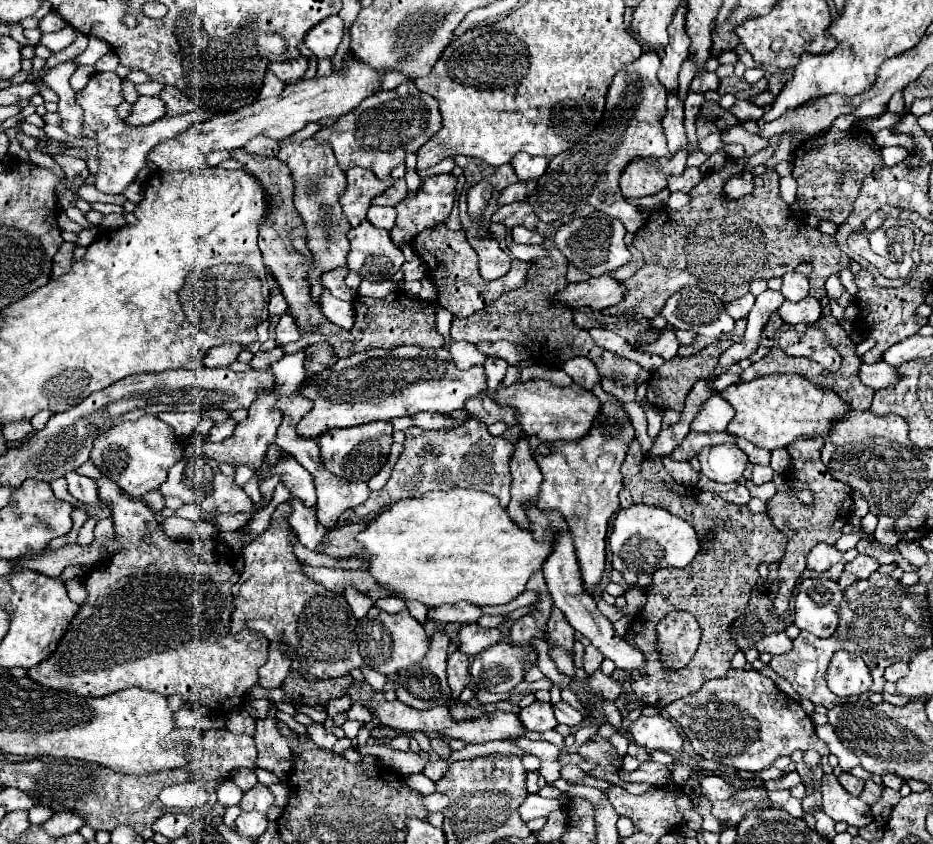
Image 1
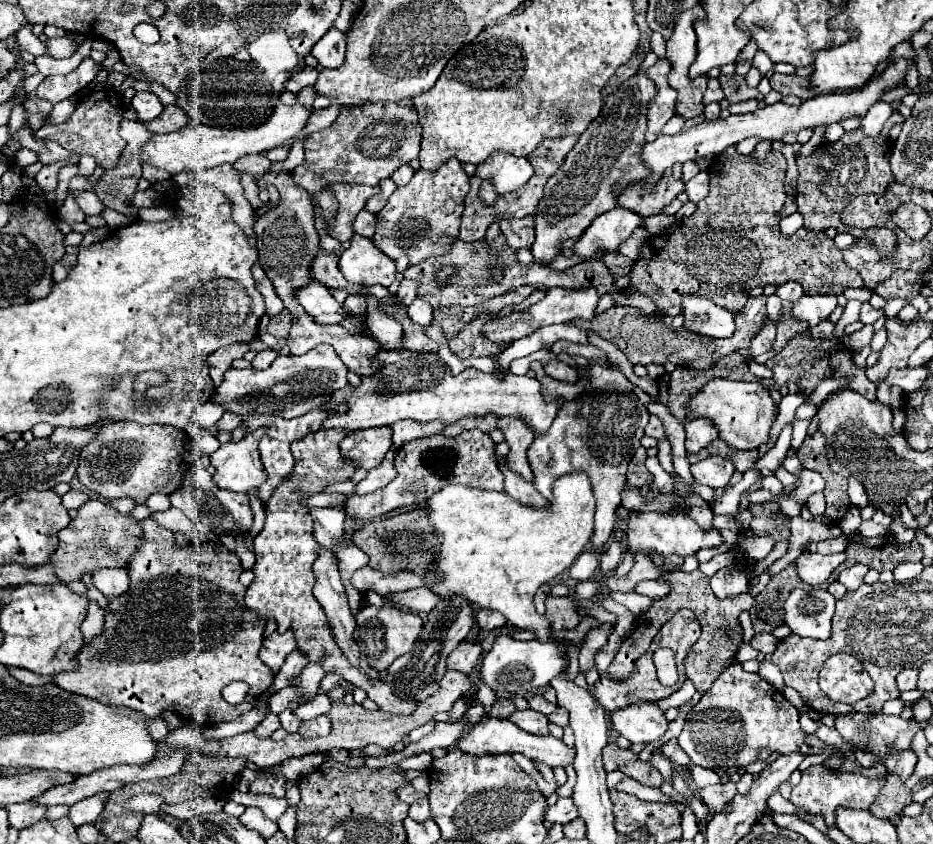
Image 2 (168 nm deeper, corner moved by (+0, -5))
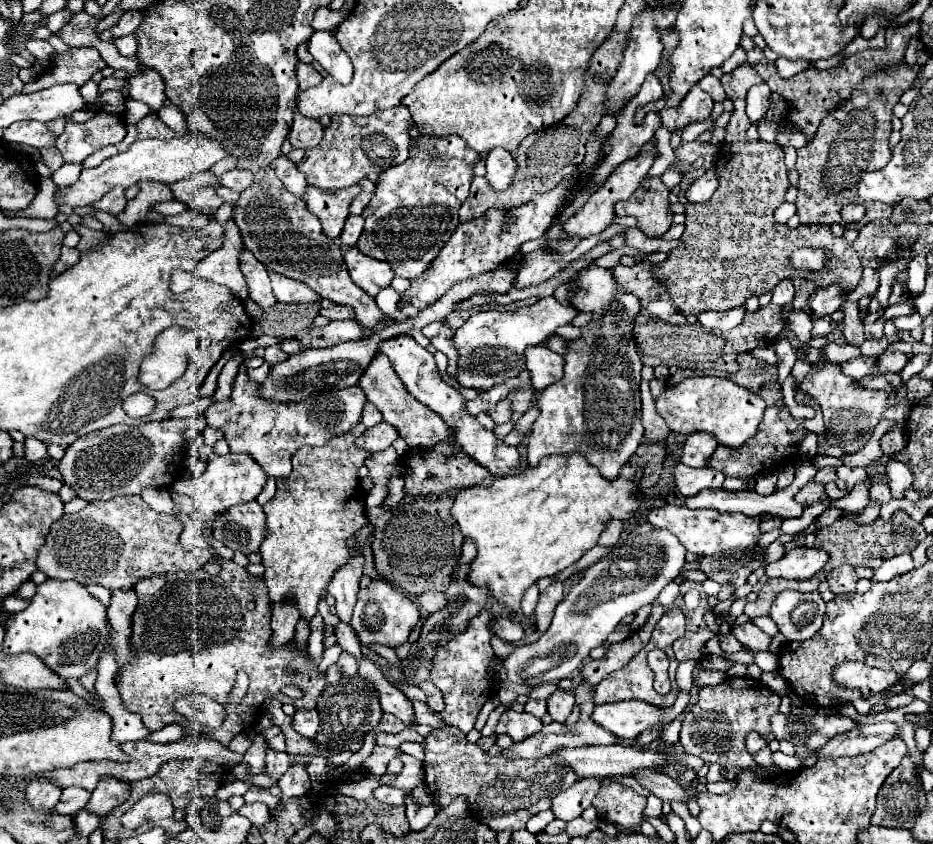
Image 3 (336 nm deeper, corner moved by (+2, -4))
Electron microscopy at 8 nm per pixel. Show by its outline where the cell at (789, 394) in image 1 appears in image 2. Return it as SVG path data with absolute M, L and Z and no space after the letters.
M712 379L708 381L684 407L686 409L686 421L692 419L708 419L716 429L720 439L738 451L746 449L758 449L762 443L768 441L770 427L776 419L774 401L768 395L766 387L762 383L742 383L742 381L730 381L730 379Z

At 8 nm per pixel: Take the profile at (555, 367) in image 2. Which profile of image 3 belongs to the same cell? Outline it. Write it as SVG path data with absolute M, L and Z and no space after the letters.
M532 346L528 352L528 370L532 374L532 384L536 390L560 382L564 378L564 358L544 346Z

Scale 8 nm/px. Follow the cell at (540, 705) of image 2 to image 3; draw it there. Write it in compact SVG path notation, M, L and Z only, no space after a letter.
M530 700L526 706L524 706L524 712L536 716L536 718L542 718L546 714L546 700Z

